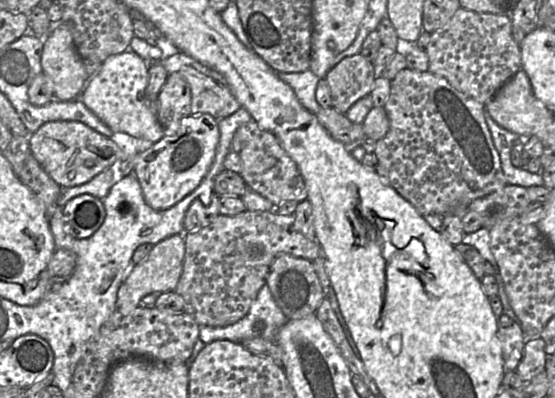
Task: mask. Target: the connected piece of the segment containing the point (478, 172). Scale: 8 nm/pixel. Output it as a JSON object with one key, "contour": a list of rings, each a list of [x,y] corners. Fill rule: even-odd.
{"contour":[[[409,68],[401,70],[391,81],[391,91],[384,105],[390,128],[388,133],[376,142],[374,154],[378,159],[376,167],[377,174],[404,199],[410,202],[421,215],[457,215],[460,217],[474,200],[483,198],[507,185],[502,171],[499,153],[494,146],[491,133],[484,118],[484,108],[484,104],[457,90],[443,77],[437,76],[429,71],[416,71]]]}

